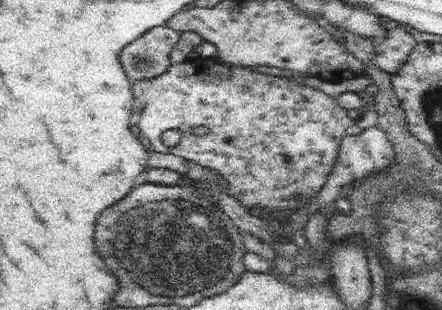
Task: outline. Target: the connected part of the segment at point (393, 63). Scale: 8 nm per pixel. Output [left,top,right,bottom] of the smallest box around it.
[376,21,418,75]

